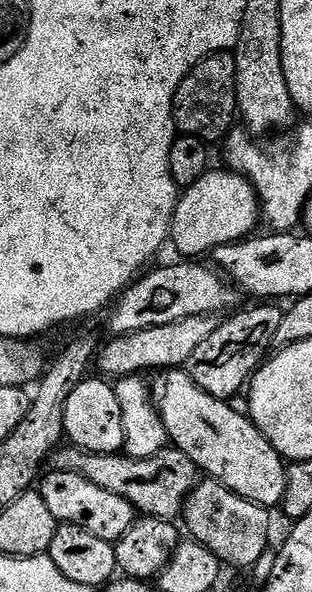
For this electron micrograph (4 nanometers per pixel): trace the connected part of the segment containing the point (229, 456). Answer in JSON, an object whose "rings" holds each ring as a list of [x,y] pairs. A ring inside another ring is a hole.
{"rings":[[[184,368],[166,369],[154,377],[157,378],[151,381],[153,404],[161,412],[172,448],[183,451],[183,455],[187,455],[187,459],[191,459],[191,463],[195,463],[202,474],[227,487],[235,495],[256,505],[262,505],[267,510],[276,510],[287,491],[287,462],[261,434],[253,418],[242,410],[241,414],[239,410],[232,409],[228,400],[207,395],[207,391],[198,387],[195,379],[191,379]]]}

